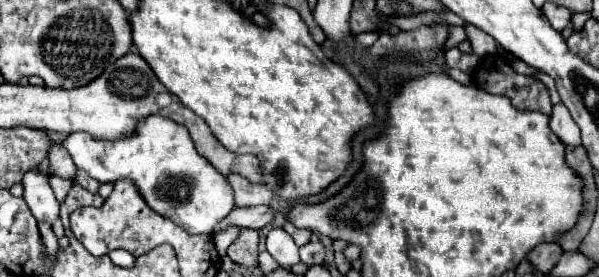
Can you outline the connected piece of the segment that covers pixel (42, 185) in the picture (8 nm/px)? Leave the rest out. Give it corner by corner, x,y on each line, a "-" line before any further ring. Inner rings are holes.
39,168
31,170
23,178
25,188
25,202
31,208
37,222
53,224
59,218
59,202
49,186
49,176
43,174

